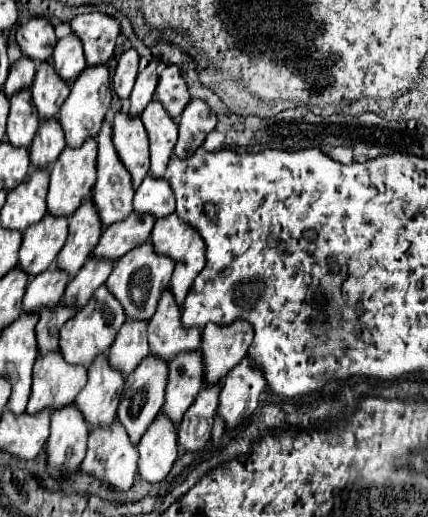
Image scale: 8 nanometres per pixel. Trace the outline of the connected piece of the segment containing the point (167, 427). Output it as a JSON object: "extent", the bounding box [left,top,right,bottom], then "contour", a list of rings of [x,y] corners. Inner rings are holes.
{"extent":[136,413,178,483],"contour":[[[162,413],[158,415],[160,417],[150,423],[140,443],[136,445],[140,453],[138,473],[148,483],[162,481],[178,457],[178,427],[170,425]]]}

